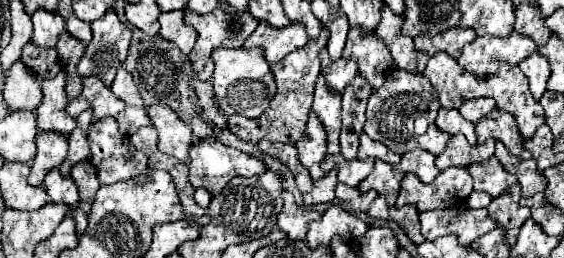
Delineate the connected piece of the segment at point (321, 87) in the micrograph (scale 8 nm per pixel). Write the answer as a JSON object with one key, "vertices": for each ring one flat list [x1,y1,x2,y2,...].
{"vertices":[[323,75,317,77,313,111,319,115,321,123,325,125,327,141,329,141,327,153,337,155,337,153,339,153,339,131,341,131,341,119,339,119,341,93,331,91,331,87,327,87,327,81,323,79]]}

